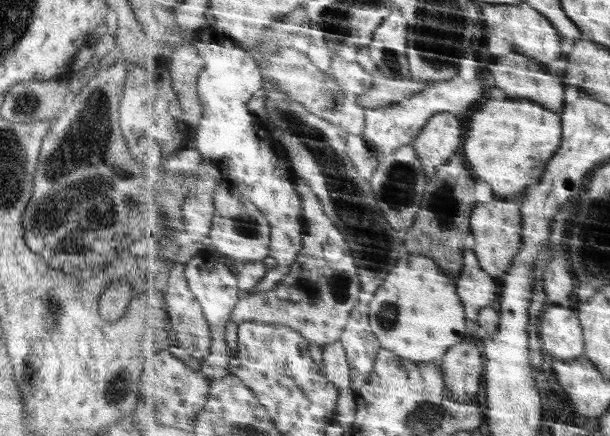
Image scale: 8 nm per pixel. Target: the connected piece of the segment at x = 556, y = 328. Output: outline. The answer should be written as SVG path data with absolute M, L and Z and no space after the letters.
M549 305L542 316L541 337L547 353L572 361L586 352L586 333L581 316L573 306Z

